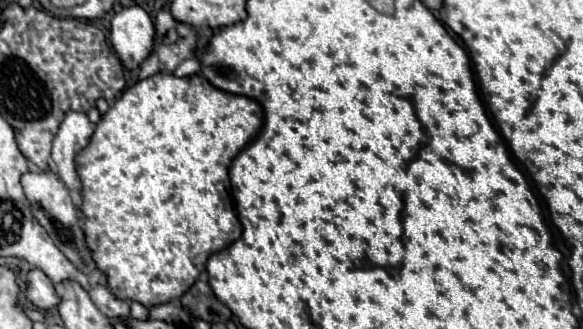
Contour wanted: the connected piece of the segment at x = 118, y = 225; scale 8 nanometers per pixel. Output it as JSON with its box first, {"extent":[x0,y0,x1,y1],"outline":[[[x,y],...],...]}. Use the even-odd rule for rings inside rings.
{"extent":[77,72,263,308],"outline":[[[157,72],[137,84],[133,84],[131,88],[127,88],[121,98],[117,98],[113,102],[113,106],[101,116],[101,120],[95,126],[95,132],[91,136],[91,142],[87,148],[83,148],[77,158],[77,174],[81,178],[81,206],[79,206],[79,214],[83,220],[83,232],[85,232],[85,242],[87,248],[91,250],[91,256],[95,258],[97,268],[107,276],[107,288],[111,292],[115,292],[115,296],[119,300],[125,302],[139,302],[145,308],[153,308],[159,304],[167,304],[171,300],[181,298],[189,286],[197,280],[197,276],[205,270],[205,262],[213,252],[219,252],[223,248],[227,248],[231,242],[235,242],[241,236],[241,224],[237,220],[235,214],[235,206],[233,206],[233,198],[231,198],[231,184],[229,184],[229,164],[231,160],[239,154],[239,150],[245,148],[245,144],[249,144],[255,134],[259,132],[263,124],[263,110],[261,106],[245,96],[235,96],[235,94],[227,94],[221,92],[217,88],[213,88],[205,78],[201,76],[187,76],[187,78],[177,78],[173,74],[165,74],[165,72]]]}

